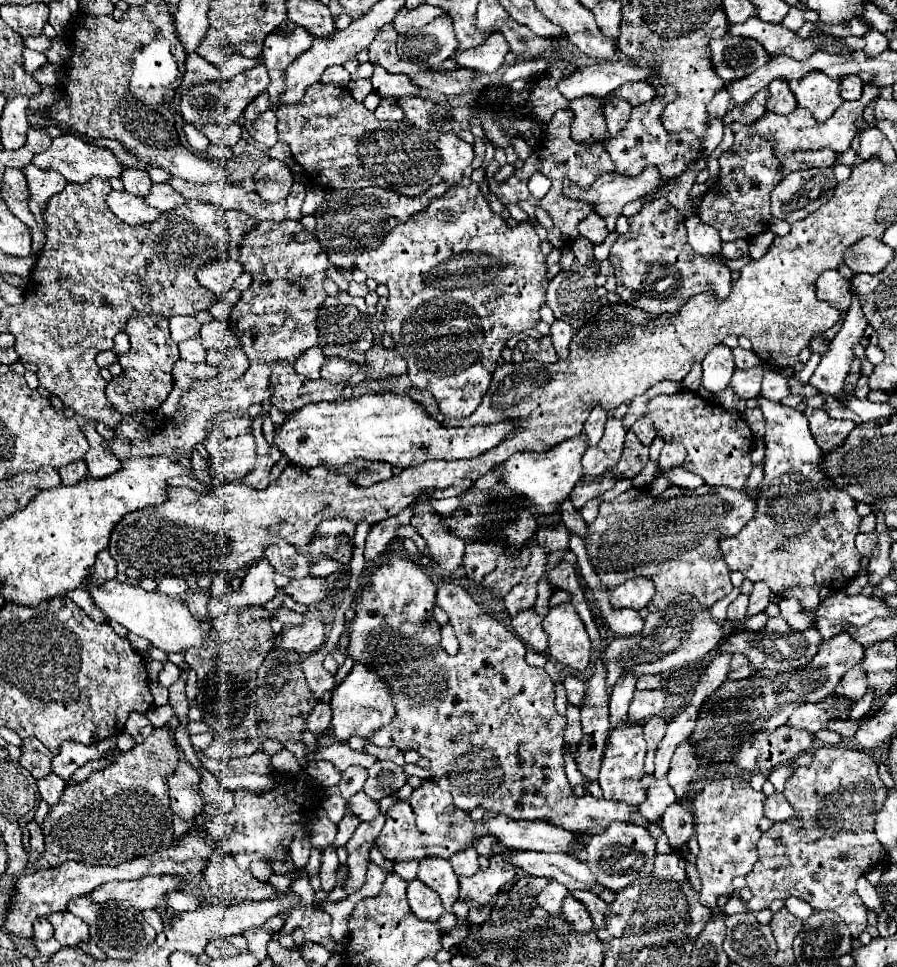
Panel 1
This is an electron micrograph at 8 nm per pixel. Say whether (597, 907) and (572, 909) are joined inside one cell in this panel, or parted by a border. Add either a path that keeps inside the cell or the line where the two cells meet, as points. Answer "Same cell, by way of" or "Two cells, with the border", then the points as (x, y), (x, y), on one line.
Two cells, with the border (570, 893), (572, 896), (575, 896), (575, 899), (582, 902), (587, 911), (590, 912), (595, 929)

